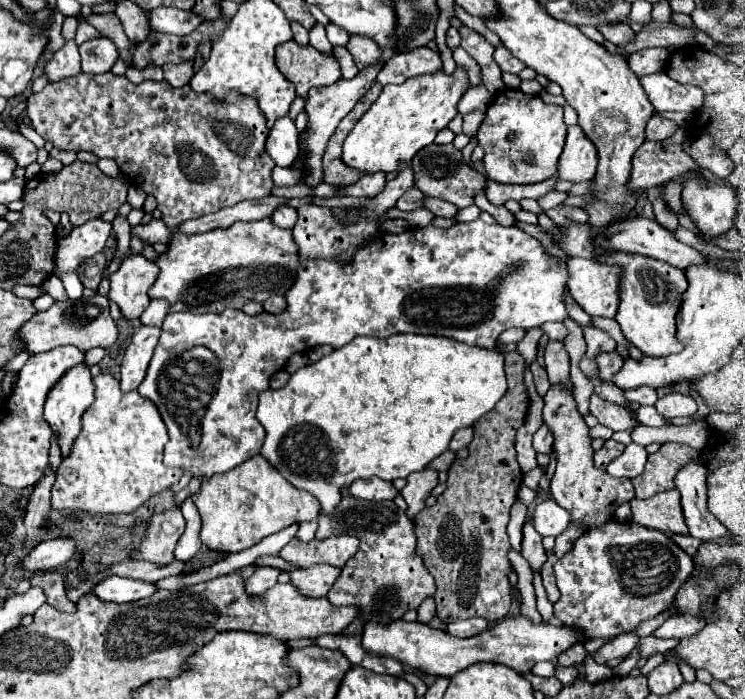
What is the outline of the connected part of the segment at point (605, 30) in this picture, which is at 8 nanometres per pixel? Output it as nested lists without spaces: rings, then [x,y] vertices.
[[[603,23],[603,25],[599,25],[597,27],[597,31],[607,39],[607,41],[611,41],[611,43],[615,43],[615,45],[619,45],[619,43],[629,43],[633,37],[635,37],[635,33],[633,33],[633,29],[629,27],[629,23]]]

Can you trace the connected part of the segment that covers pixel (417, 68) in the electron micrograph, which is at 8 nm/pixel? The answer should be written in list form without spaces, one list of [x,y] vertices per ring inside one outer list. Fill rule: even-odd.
[[[419,47],[407,53],[397,53],[393,55],[387,65],[379,71],[377,81],[381,85],[389,85],[389,83],[403,83],[407,81],[407,77],[417,77],[423,73],[435,73],[437,69],[441,69],[441,57],[431,51],[429,47]]]

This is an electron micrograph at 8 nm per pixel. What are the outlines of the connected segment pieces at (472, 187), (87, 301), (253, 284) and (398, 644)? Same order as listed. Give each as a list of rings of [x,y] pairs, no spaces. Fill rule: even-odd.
[[[433,143],[433,145],[423,147],[411,159],[411,169],[413,169],[413,175],[415,175],[415,187],[423,195],[449,201],[449,203],[453,203],[461,209],[473,205],[473,195],[483,191],[483,185],[485,185],[485,177],[481,173],[469,169],[461,159],[461,151],[457,151],[451,143],[447,143],[447,145],[435,145]],[[441,159],[445,159],[445,161],[441,161]]]
[[[95,293],[93,297],[81,297],[77,301],[55,301],[51,309],[37,313],[23,323],[17,331],[17,337],[29,355],[51,351],[61,345],[75,345],[85,353],[93,347],[111,349],[117,341],[117,325],[109,315],[109,299]]]
[[[271,219],[259,221],[235,221],[227,229],[213,229],[201,235],[175,235],[167,243],[167,251],[163,251],[155,259],[159,267],[159,275],[149,289],[151,299],[165,299],[171,303],[173,311],[191,311],[191,313],[219,313],[225,307],[241,309],[249,301],[263,303],[271,295],[285,295],[285,291],[295,281],[295,271],[299,267],[297,245],[293,243],[293,235],[287,229],[275,227]]]
[[[523,615],[505,617],[495,627],[489,627],[483,633],[467,637],[467,639],[447,635],[441,629],[433,629],[433,627],[421,625],[417,621],[407,623],[403,619],[389,623],[387,627],[375,627],[375,623],[371,623],[371,627],[367,627],[367,631],[363,631],[363,647],[367,651],[387,655],[401,663],[417,667],[425,673],[445,675],[445,677],[451,677],[455,673],[467,669],[469,665],[481,663],[481,661],[499,663],[499,665],[505,665],[523,675],[523,673],[529,673],[535,663],[553,661],[563,651],[573,647],[575,643],[585,643],[585,639],[587,639],[587,635],[583,629],[565,627],[565,625],[553,627],[549,623],[531,623],[531,619],[527,619]]]

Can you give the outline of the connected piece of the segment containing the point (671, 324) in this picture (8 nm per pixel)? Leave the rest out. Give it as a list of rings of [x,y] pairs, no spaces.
[[[597,249],[595,261],[611,263],[621,267],[621,283],[619,283],[619,307],[615,321],[621,327],[623,337],[651,357],[665,357],[669,353],[679,353],[683,345],[675,339],[675,315],[681,303],[681,295],[687,289],[685,273],[671,267],[669,263],[635,255],[623,251],[607,251]]]

